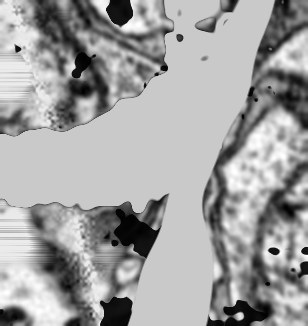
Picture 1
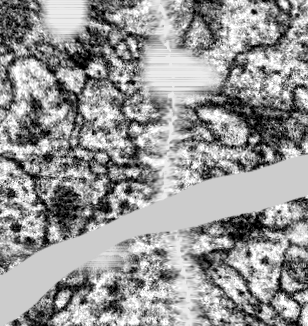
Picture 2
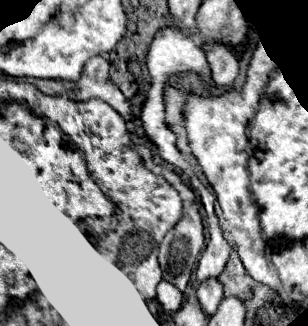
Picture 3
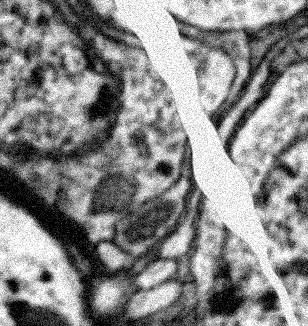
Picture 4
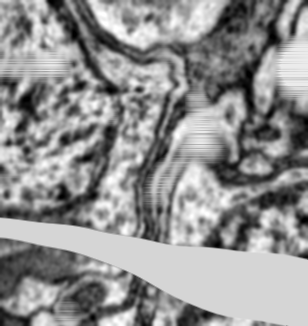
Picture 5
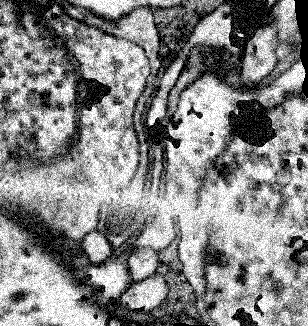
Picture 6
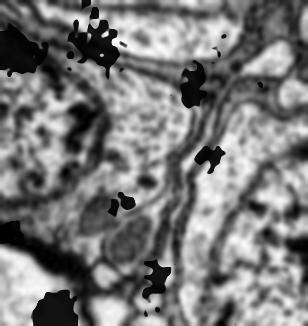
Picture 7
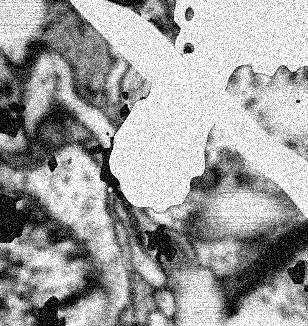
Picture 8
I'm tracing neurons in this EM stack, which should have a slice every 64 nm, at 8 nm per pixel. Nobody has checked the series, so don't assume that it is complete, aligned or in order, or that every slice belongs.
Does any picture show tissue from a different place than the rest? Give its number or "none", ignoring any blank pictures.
2

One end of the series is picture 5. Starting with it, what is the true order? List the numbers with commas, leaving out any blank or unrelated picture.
5, 8, 3, 6, 1, 7, 4

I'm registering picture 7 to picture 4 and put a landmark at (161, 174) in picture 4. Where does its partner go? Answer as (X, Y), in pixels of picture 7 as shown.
(142, 185)

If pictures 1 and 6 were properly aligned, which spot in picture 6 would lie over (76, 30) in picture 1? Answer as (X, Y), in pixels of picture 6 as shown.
(51, 26)

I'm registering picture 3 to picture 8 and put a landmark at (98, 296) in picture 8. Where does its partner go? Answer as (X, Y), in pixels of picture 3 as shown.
(276, 259)

